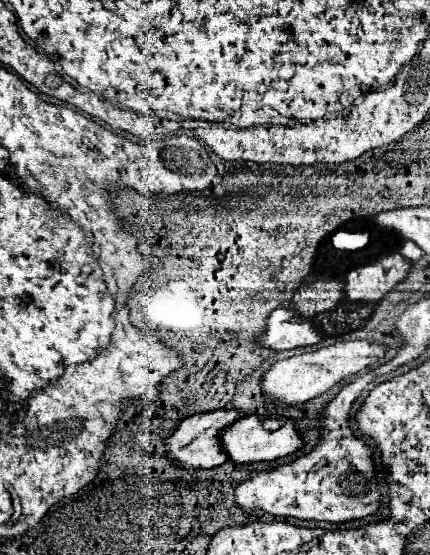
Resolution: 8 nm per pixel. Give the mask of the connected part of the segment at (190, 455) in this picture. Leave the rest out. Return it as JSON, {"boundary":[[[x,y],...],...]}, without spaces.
{"boundary":[[[217,409],[217,411],[211,411],[211,413],[191,415],[189,419],[183,419],[179,423],[177,431],[165,439],[169,459],[177,467],[185,467],[185,469],[199,469],[199,467],[201,469],[211,469],[211,467],[223,465],[229,459],[229,455],[221,447],[221,439],[219,439],[221,431],[227,429],[229,425],[233,425],[241,417],[245,417],[245,413],[239,411],[239,409]]]}

